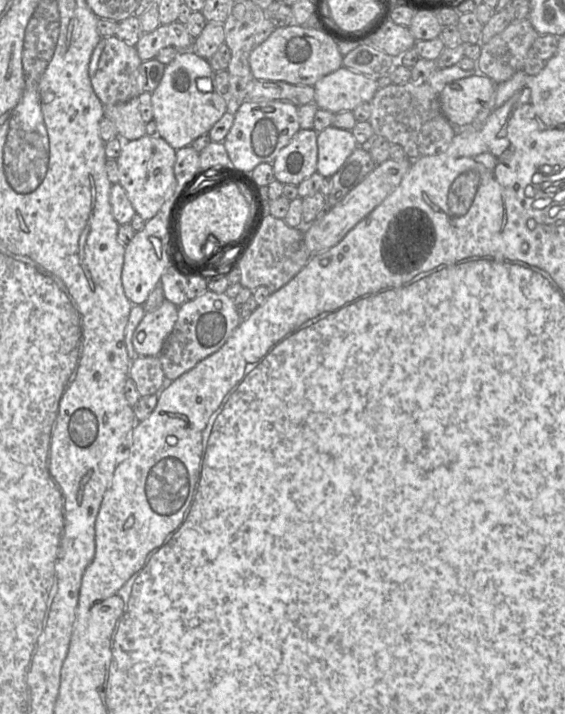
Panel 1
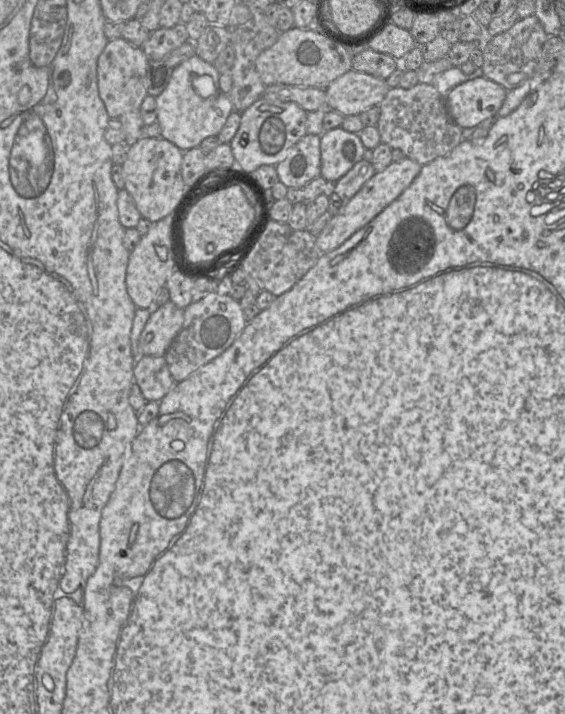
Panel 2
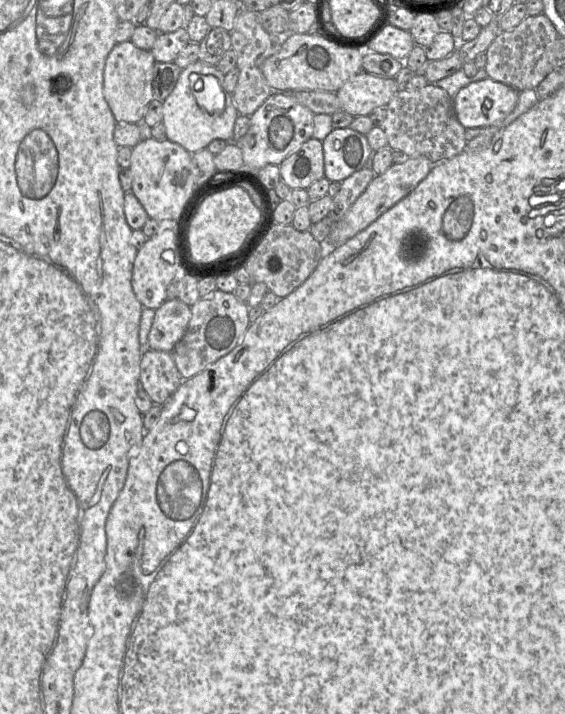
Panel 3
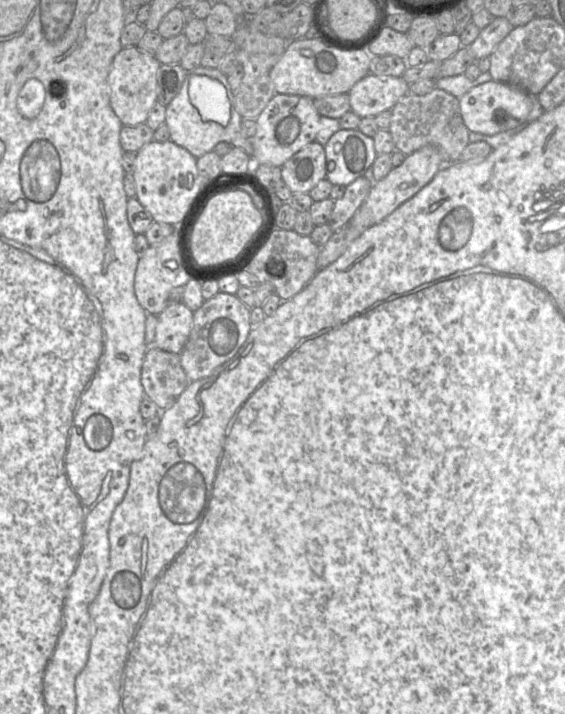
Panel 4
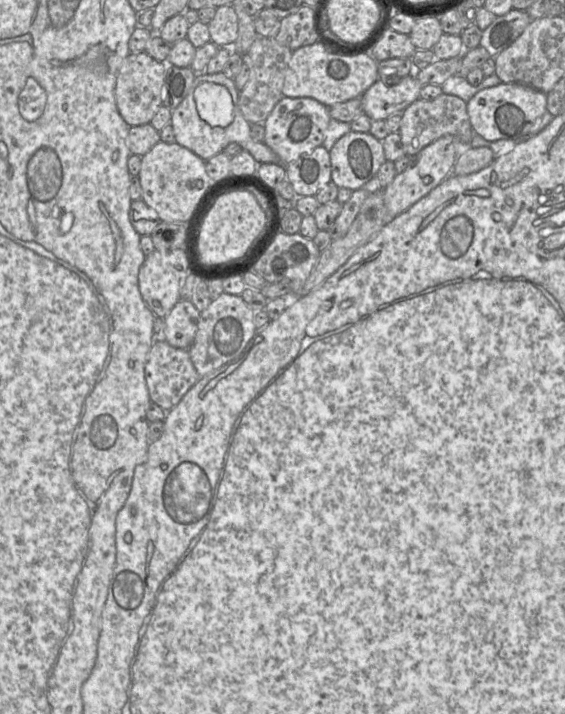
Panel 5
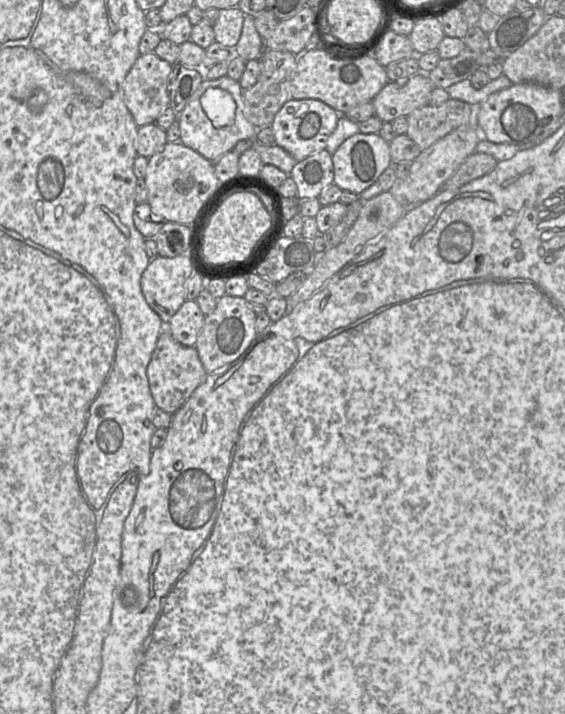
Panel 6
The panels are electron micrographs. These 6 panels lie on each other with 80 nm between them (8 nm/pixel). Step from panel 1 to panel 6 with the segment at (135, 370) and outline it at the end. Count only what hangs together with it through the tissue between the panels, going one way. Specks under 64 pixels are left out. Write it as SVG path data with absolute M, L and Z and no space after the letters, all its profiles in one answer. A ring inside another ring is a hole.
M164 330L157 340L151 360L147 366L147 377L155 406L173 415L205 381L207 373L196 348L180 344L168 330Z

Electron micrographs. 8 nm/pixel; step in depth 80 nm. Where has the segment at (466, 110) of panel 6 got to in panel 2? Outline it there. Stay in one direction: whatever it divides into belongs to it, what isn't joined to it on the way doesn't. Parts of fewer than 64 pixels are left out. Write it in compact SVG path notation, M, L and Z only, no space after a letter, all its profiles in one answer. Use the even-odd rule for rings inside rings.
M418 83L412 88L391 88L379 104L380 118L376 125L380 133L381 142L388 144L392 149L402 150L407 158L425 165L437 158L448 155L464 140L463 129L451 118L447 106L446 95L441 94L432 84Z

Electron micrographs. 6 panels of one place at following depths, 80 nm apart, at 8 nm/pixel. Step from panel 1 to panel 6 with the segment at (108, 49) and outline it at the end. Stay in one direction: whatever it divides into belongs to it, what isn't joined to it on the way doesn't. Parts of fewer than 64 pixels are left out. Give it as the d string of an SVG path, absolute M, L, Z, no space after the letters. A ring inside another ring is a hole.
M154 53L140 54L127 73L123 85L124 102L138 127L155 123L161 113L169 107L169 83L173 65L160 59Z

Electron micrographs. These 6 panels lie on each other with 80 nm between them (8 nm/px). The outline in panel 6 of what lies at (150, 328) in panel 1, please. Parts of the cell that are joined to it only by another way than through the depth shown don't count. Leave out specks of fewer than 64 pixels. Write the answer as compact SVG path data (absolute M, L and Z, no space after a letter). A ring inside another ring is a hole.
M195 300L185 301L166 324L166 329L180 344L195 346L205 315Z

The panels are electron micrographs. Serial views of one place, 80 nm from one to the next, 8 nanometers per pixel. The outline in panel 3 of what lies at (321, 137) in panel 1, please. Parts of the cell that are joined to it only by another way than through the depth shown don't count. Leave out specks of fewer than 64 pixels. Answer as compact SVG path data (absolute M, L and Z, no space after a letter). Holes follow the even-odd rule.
M334 128L322 141L324 176L330 182L342 182L370 165L373 150L367 137L351 128Z

